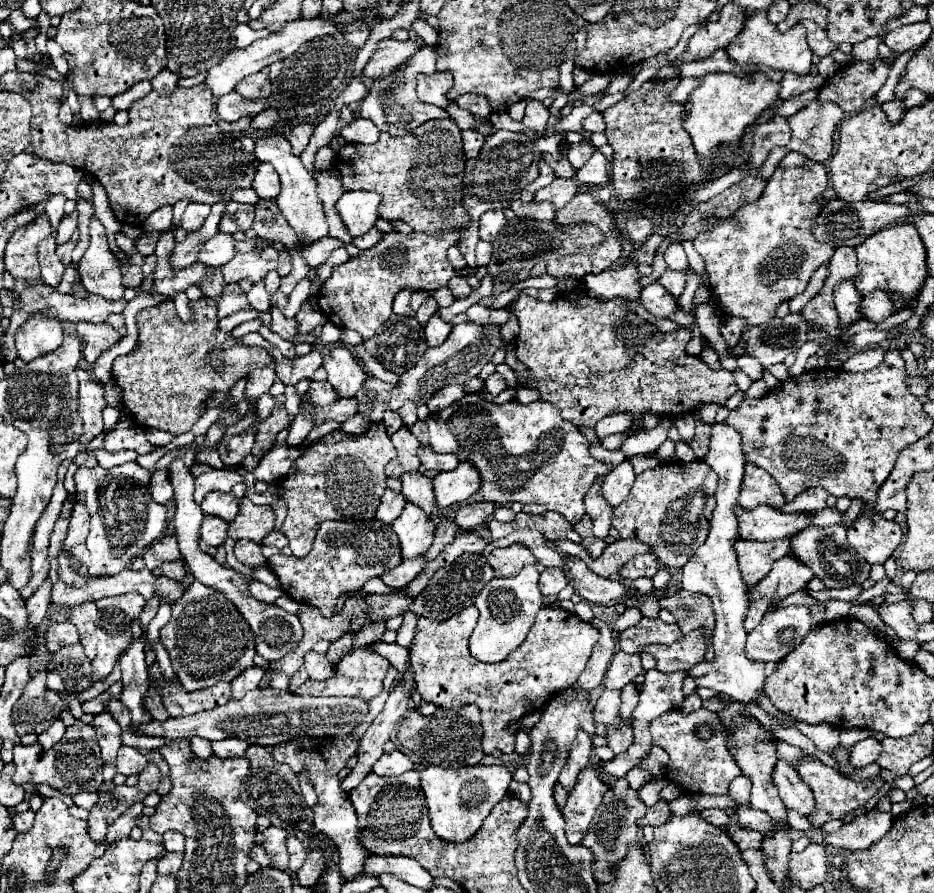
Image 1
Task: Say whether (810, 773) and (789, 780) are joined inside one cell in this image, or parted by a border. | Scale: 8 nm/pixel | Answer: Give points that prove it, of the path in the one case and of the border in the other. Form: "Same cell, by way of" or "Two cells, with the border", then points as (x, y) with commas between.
Two cells, with the border (793, 765), (794, 770), (808, 784), (814, 795), (815, 808), (808, 814), (807, 818)

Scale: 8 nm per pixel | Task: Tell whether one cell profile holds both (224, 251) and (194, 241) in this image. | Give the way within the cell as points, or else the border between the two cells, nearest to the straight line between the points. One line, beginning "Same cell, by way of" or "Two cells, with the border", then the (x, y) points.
Two cells, with the border (197, 261), (198, 252), (200, 252), (200, 250), (204, 247), (204, 244), (208, 242), (210, 238), (213, 238), (218, 232), (220, 232)

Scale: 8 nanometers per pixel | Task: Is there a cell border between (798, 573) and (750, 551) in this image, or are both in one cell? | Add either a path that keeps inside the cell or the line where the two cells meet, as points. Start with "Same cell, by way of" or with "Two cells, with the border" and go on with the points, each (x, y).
Two cells, with the border (747, 587), (759, 584), (760, 580), (763, 580), (770, 573), (774, 562), (787, 556), (789, 553)

